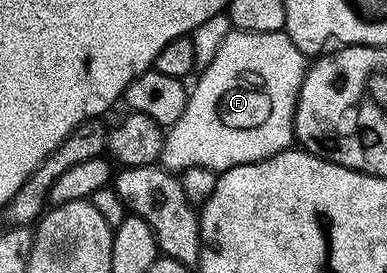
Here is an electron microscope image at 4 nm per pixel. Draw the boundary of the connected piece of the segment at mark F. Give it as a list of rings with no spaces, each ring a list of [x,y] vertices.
[[[230,30],[215,51],[209,64],[200,69],[197,85],[192,85],[183,118],[165,133],[165,149],[160,167],[181,174],[189,167],[205,167],[220,174],[228,168],[265,160],[294,143],[293,119],[297,113],[297,96],[305,77],[307,57],[284,32],[239,32]]]

